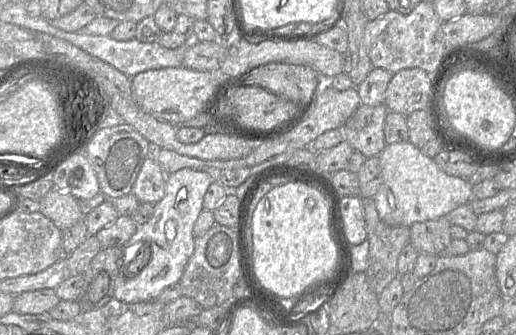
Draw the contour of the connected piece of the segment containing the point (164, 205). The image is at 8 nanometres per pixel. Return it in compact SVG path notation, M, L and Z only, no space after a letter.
M183 168L166 175L165 196L155 204L151 218L138 227L123 246L123 263L116 280L114 298L124 303L156 300L167 287L179 283L194 252L194 224L213 178L206 172Z

